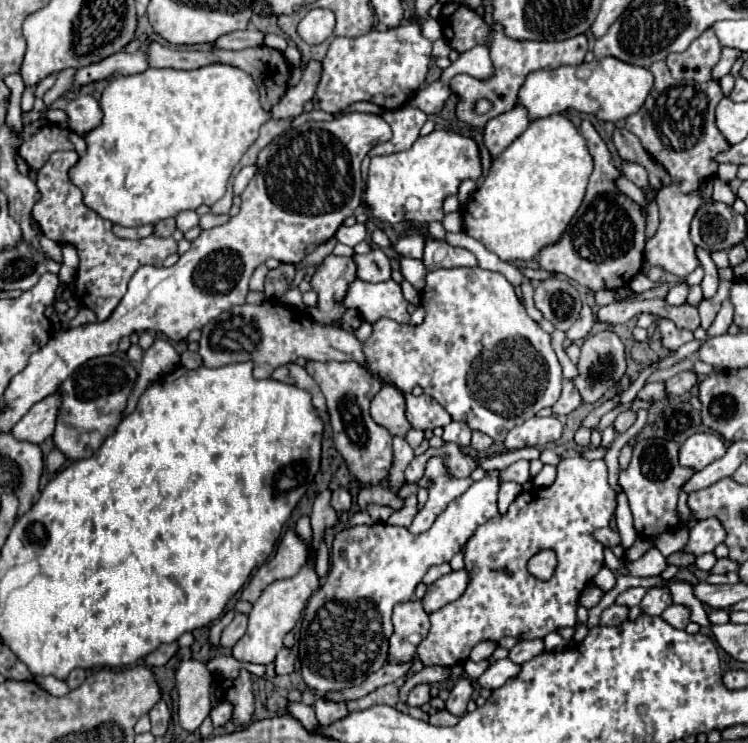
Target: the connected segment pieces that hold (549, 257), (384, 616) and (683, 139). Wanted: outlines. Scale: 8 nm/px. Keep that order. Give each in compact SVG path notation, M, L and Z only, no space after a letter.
M584 120L580 126L580 134L586 138L590 154L594 158L594 172L590 176L584 202L574 214L562 240L540 252L540 266L548 272L566 274L570 280L592 292L618 290L628 286L630 280L642 270L646 216L642 208L626 194L622 194L616 186L622 172L614 166L612 154L596 128L588 120Z
M490 470L478 482L474 482L462 496L452 500L448 508L436 518L432 528L424 534L414 536L408 528L390 526L384 522L376 522L372 526L352 526L340 530L334 536L332 544L332 566L326 582L312 594L308 600L302 628L300 628L300 662L302 662L302 678L316 692L338 692L362 684L366 676L374 674L388 662L390 648L390 632L392 626L392 608L400 600L410 600L414 596L414 588L422 582L426 570L434 564L450 562L456 552L460 552L470 540L470 536L478 530L480 524L498 516L498 490L500 490L500 470Z
M654 62L650 66L650 72L656 78L654 88L650 90L644 106L636 114L626 118L626 128L640 138L648 154L658 164L662 164L672 178L672 182L666 188L662 188L656 196L660 226L656 234L646 242L646 268L658 266L664 272L680 276L682 284L670 288L670 292L664 298L668 304L680 306L686 302L688 296L688 284L684 280L700 266L694 254L694 244L690 240L690 222L704 202L700 188L708 178L716 176L716 156L726 152L732 144L722 136L722 132L718 132L716 126L714 110L722 100L722 90L716 80L676 82L670 76L666 62Z

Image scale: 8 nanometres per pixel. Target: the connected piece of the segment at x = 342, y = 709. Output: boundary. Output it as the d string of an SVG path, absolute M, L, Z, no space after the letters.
M318 696L314 710L316 710L316 718L320 724L332 724L348 714L346 704L334 704L334 700L326 700L324 696Z

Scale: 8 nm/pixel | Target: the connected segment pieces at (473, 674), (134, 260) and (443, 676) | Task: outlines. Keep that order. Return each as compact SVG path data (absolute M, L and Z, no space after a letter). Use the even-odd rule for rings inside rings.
M466 660L464 662L464 672L472 678L472 680L476 680L476 678L480 678L484 672L486 672L486 668L490 666L490 662L488 660L482 660L482 662L472 662L472 660Z
M54 152L44 168L38 170L38 182L42 200L34 206L32 214L44 230L44 236L56 240L58 244L70 244L76 248L80 264L74 278L74 294L76 300L90 308L98 320L106 320L112 310L118 306L122 296L126 294L126 286L130 276L142 264L160 266L170 254L176 252L178 242L174 238L158 238L148 236L142 240L122 240L112 234L112 222L98 216L92 208L86 208L82 200L82 192L72 184L68 172L78 162L76 152Z
M426 666L422 672L418 672L418 674L414 674L414 676L410 676L410 678L406 680L406 684L404 684L402 690L400 690L400 700L406 700L408 692L410 692L416 684L442 682L442 680L448 680L450 674L452 674L452 672L450 672L448 666Z

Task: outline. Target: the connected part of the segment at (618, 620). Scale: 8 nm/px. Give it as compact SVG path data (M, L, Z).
M612 604L612 606L608 606L608 608L602 612L600 624L602 624L602 626L618 626L618 624L622 624L624 620L628 620L628 608L626 608L626 606L620 606L620 604Z

